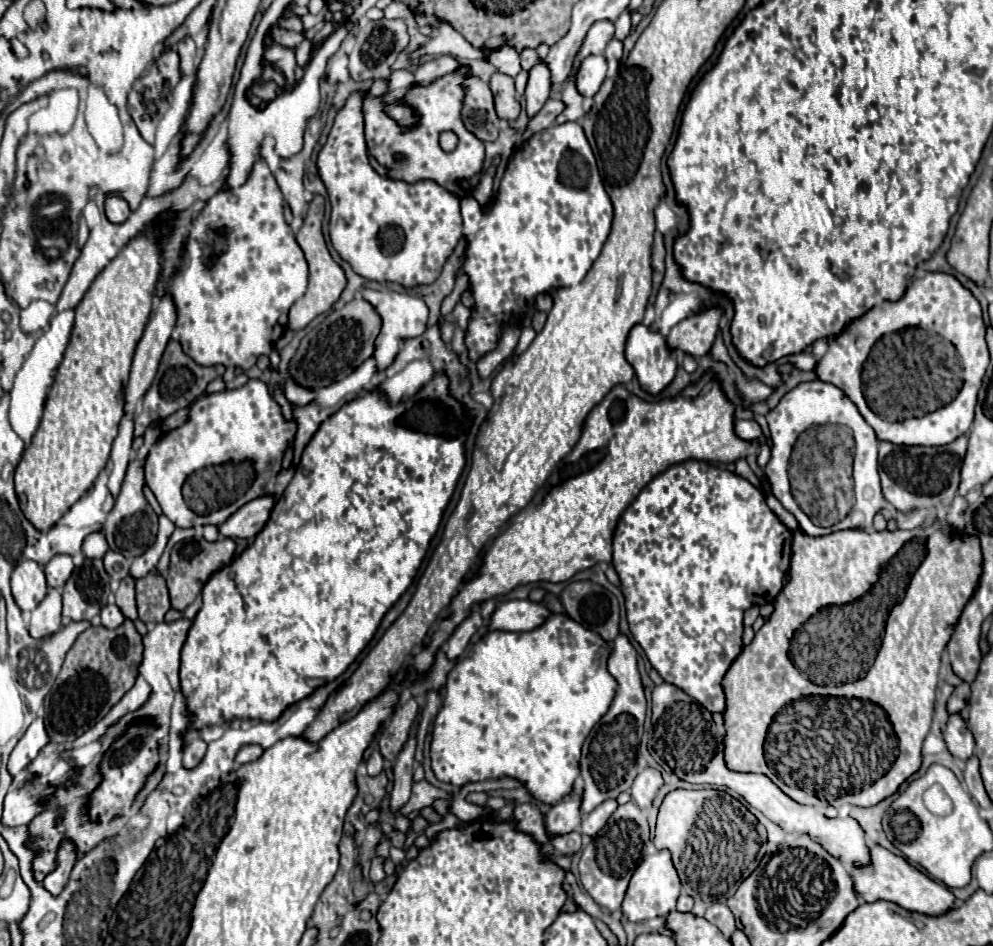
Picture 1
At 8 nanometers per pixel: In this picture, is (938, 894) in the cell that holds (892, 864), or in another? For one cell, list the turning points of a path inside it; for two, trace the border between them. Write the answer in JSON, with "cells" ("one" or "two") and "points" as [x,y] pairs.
{"cells":"one","points":[[894,864]]}

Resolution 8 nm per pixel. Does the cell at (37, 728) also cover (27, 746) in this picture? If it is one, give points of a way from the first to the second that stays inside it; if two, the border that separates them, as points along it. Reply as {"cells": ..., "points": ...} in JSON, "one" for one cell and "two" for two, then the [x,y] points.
{"cells":"one","points":[[30,737]]}

